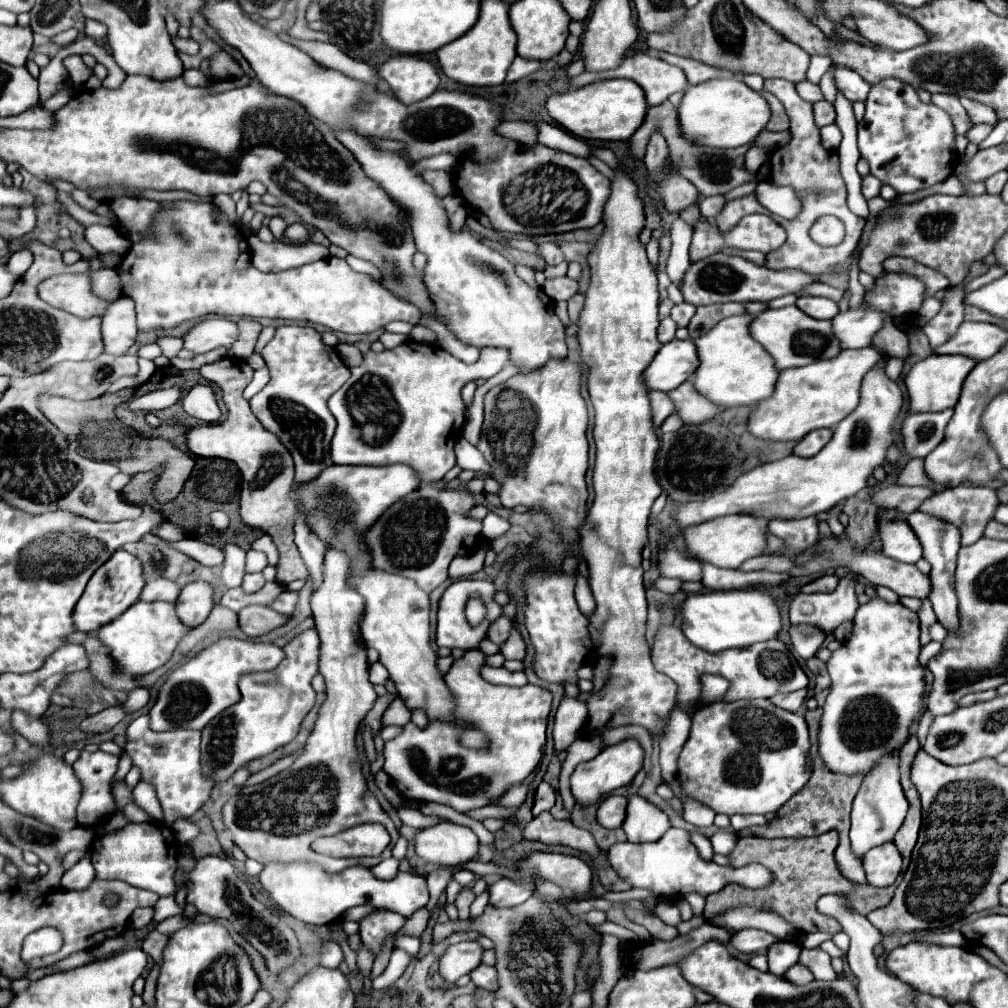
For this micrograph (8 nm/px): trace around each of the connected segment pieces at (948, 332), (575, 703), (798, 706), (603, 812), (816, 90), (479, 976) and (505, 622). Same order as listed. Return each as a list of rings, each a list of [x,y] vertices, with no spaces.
[[[950,287],[944,297],[942,311],[922,327],[932,349],[944,345],[948,337],[952,337],[958,331],[960,323],[964,321],[962,301],[964,301],[964,287]]]
[[[568,695],[562,697],[558,711],[556,711],[556,723],[554,723],[554,751],[562,753],[566,751],[574,739],[582,733],[582,725],[586,723],[588,711],[586,705],[578,699],[572,699]]]
[[[806,689],[794,691],[794,693],[786,693],[786,695],[774,695],[770,701],[772,701],[772,705],[776,705],[780,709],[796,713],[796,711],[802,711],[804,699],[806,699]]]
[[[610,795],[610,797],[602,799],[600,807],[598,807],[598,823],[606,829],[622,827],[624,819],[626,819],[626,805],[628,805],[626,797]]]
[[[800,81],[800,83],[796,83],[794,87],[796,87],[796,91],[798,91],[806,101],[810,101],[810,103],[816,103],[818,99],[822,99],[820,87],[814,85],[814,83],[810,83],[810,81]]]
[[[480,965],[480,969],[474,969],[470,973],[470,979],[482,989],[488,989],[488,991],[496,991],[498,989],[498,973],[496,973],[494,967]]]
[[[500,616],[489,628],[487,637],[494,643],[501,645],[509,637],[514,628],[514,621],[506,616]]]

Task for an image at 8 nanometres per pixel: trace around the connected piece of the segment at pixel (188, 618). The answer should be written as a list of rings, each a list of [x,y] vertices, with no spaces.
[[[206,581],[188,583],[176,601],[178,617],[186,621],[186,625],[192,625],[192,627],[202,625],[206,617],[210,615],[212,607],[214,607],[212,585]]]

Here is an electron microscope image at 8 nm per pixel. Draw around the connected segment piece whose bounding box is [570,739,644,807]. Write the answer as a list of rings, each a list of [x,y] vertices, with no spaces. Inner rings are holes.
[[[626,739],[626,741],[618,743],[618,745],[606,747],[604,751],[600,751],[598,757],[580,763],[576,767],[576,771],[572,773],[572,779],[570,779],[572,795],[574,795],[576,803],[580,807],[594,805],[606,793],[610,793],[610,791],[614,791],[614,789],[618,789],[622,785],[628,785],[634,779],[634,775],[642,769],[642,761],[644,761],[644,749],[640,747],[640,743],[634,741],[634,739]]]

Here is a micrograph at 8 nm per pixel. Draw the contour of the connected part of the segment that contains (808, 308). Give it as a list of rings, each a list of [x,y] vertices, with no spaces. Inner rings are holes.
[[[798,297],[796,307],[816,319],[834,319],[838,315],[838,303],[826,297]]]

